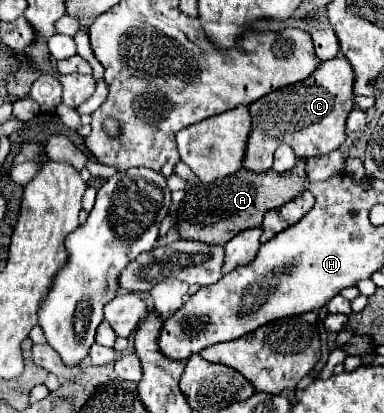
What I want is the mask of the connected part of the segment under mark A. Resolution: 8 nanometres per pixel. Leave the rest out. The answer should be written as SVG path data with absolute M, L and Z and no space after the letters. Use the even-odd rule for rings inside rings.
M299 160L295 168L285 174L273 170L257 174L241 168L235 174L215 180L211 184L197 184L195 188L187 190L177 210L181 238L201 240L205 244L227 244L241 230L261 226L265 212L291 202L305 190L305 184L307 174L303 160Z

